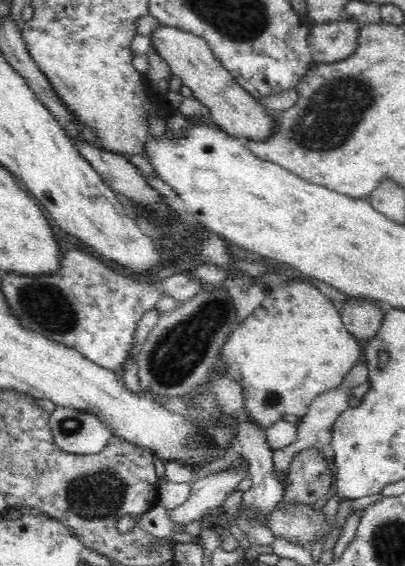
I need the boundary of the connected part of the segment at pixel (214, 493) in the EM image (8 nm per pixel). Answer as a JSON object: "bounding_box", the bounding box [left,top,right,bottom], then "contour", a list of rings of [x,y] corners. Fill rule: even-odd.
{"bounding_box":[168,461,249,526],"contour":[[[246,461],[237,468],[227,468],[192,481],[189,498],[182,505],[168,510],[172,524],[186,526],[206,515],[210,509],[222,506],[229,493],[247,478],[249,463]]]}

